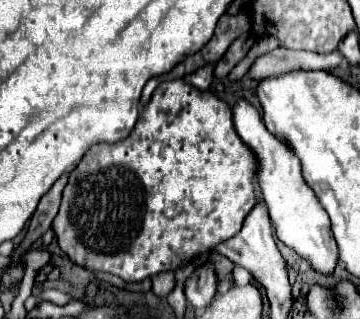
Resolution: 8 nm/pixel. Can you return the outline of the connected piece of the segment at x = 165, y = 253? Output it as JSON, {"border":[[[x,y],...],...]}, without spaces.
{"border":[[[183,80],[161,82],[157,86],[157,90],[153,92],[149,104],[143,108],[143,112],[139,116],[139,122],[131,130],[131,134],[121,142],[113,142],[113,144],[101,142],[101,144],[91,146],[87,150],[87,154],[83,156],[83,160],[69,174],[69,182],[63,190],[63,200],[61,200],[59,214],[53,220],[53,230],[55,230],[55,236],[57,236],[59,248],[75,264],[79,264],[79,266],[83,266],[91,272],[115,274],[115,276],[123,278],[125,282],[139,282],[139,280],[145,280],[145,278],[155,276],[159,272],[169,272],[169,270],[173,272],[177,268],[181,268],[183,264],[191,262],[195,256],[213,250],[217,244],[221,244],[223,240],[229,240],[231,236],[235,236],[241,230],[241,224],[243,224],[245,216],[257,204],[255,172],[257,172],[257,160],[253,158],[253,152],[249,152],[249,148],[245,148],[245,144],[241,144],[241,138],[237,136],[237,132],[233,132],[231,108],[223,100],[219,100],[213,92],[199,90],[199,88],[195,88],[195,86],[191,86]]]}

